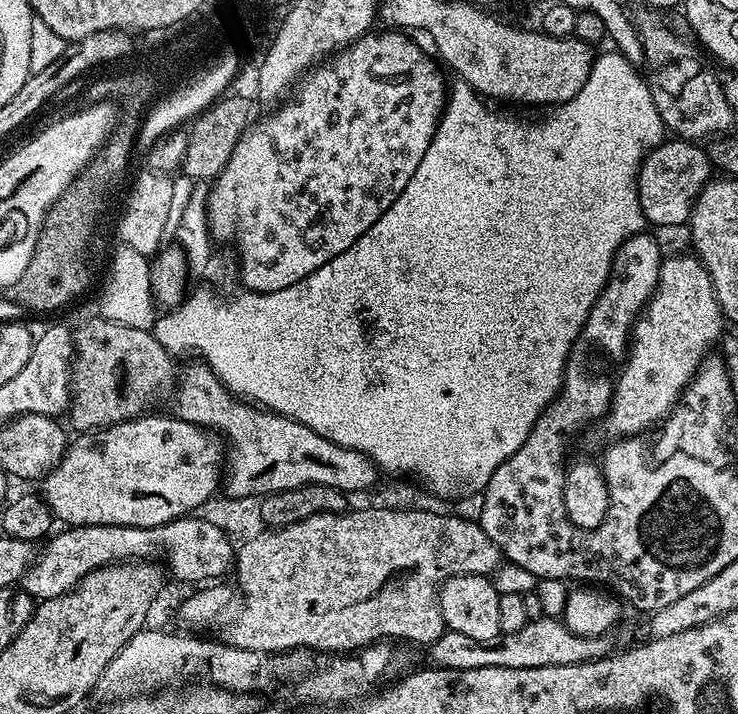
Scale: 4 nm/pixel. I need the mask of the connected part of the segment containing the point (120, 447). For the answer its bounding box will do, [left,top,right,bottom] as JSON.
[42,414,226,528]

